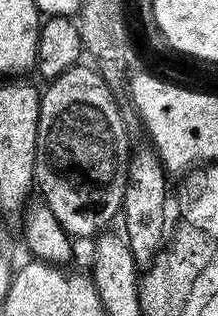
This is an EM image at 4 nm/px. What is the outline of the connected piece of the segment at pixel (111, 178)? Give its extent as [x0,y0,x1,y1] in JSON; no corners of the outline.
[35,64,131,240]

